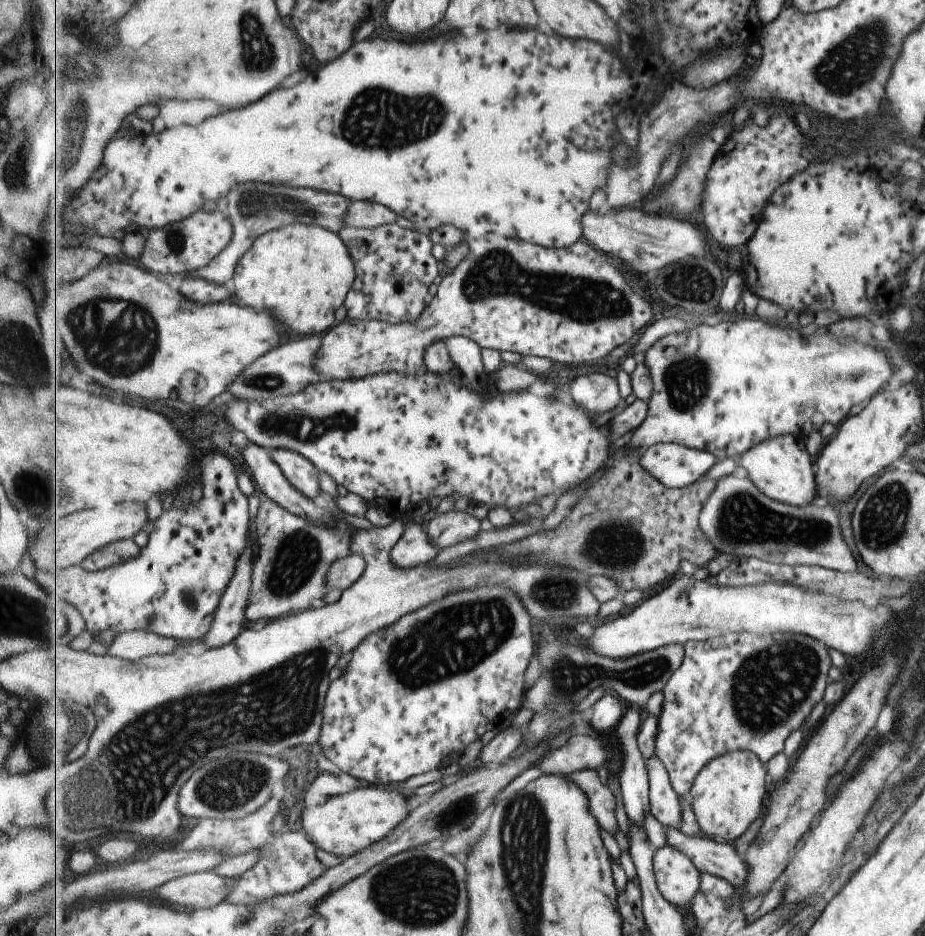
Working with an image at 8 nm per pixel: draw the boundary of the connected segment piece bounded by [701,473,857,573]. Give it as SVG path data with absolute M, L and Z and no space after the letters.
M743 473L717 481L713 498L701 512L701 528L717 548L718 554L754 557L789 566L817 566L840 572L853 572L857 564L844 540L829 500L819 499L813 506L799 508L769 498Z

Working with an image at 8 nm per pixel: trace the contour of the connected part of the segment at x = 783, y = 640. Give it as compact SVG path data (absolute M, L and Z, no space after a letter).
M725 634L719 638L711 638L711 640L690 641L687 650L683 646L685 658L681 668L671 676L667 687L664 689L664 705L660 713L659 733L656 739L656 756L665 764L665 768L670 775L673 788L680 796L687 796L693 790L693 784L699 776L699 772L706 768L707 764L717 759L717 756L729 754L729 752L749 751L755 752L759 756L759 760L763 764L769 764L777 754L783 752L787 738L796 730L801 730L811 712L813 706L817 704L817 700L821 700L825 684L827 684L827 670L829 670L829 656L827 650L821 642L807 638L807 636L799 636L799 634L765 634L765 636L753 636L753 634Z

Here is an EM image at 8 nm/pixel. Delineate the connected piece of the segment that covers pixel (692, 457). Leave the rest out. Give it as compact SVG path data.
M679 442L651 446L643 451L641 458L643 468L649 474L653 474L668 487L677 489L693 486L717 465L715 454L683 446Z

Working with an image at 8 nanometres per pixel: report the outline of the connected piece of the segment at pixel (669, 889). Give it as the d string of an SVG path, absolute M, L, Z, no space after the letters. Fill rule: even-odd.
M673 846L654 852L654 870L659 891L674 906L685 906L700 892L702 873L687 854Z

